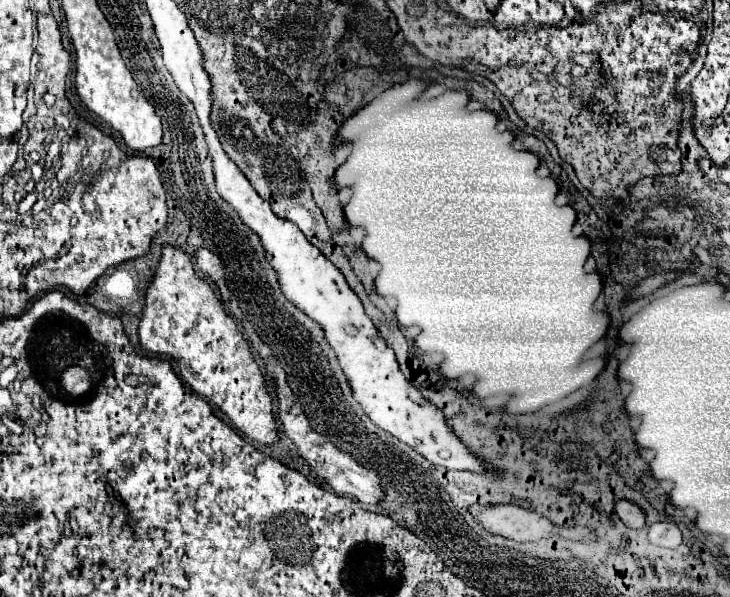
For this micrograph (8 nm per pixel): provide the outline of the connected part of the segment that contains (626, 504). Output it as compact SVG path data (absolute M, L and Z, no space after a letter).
M614 499L614 511L620 517L620 521L630 529L642 529L646 525L646 513L628 499Z

